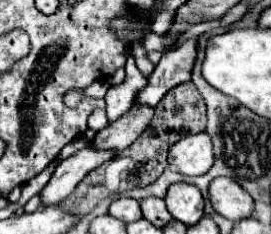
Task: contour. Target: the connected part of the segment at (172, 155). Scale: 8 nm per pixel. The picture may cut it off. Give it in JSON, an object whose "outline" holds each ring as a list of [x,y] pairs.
{"outline":[[[196,133],[180,139],[170,147],[168,163],[176,165],[182,175],[204,175],[214,163],[212,139],[206,133]]]}

